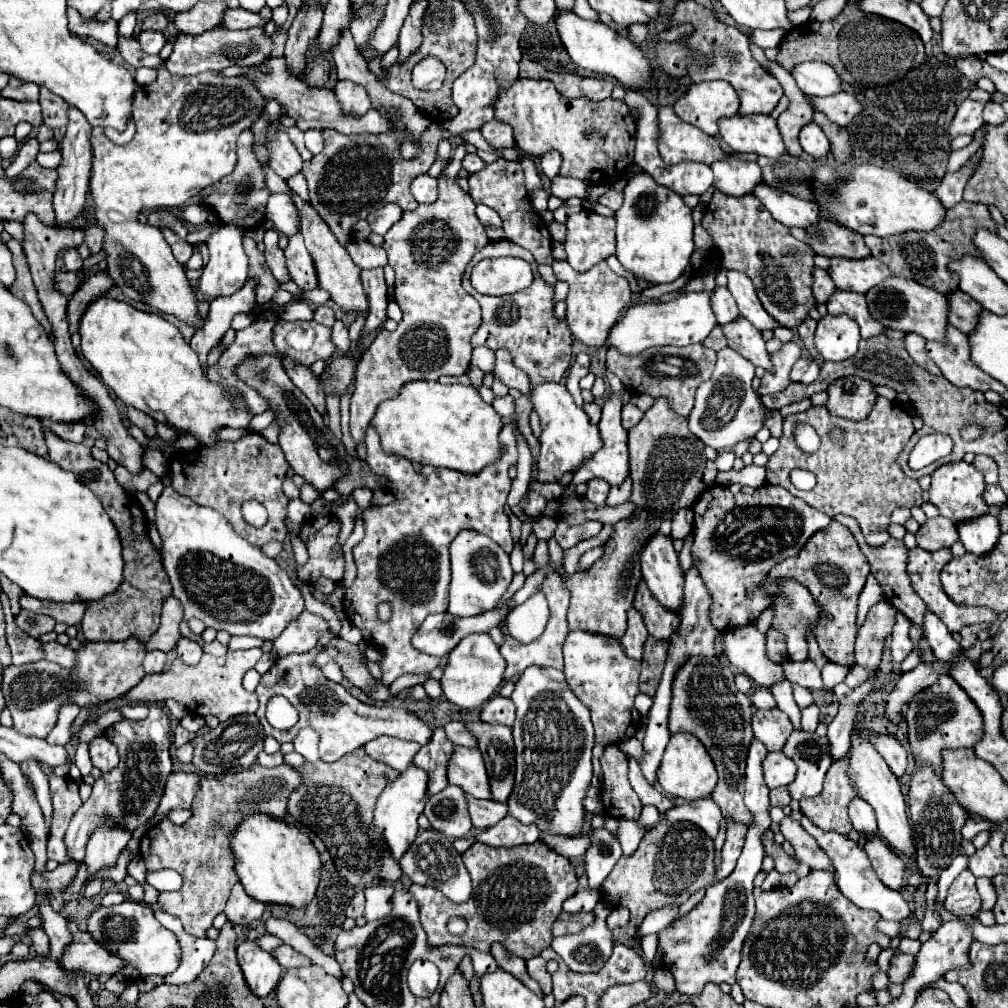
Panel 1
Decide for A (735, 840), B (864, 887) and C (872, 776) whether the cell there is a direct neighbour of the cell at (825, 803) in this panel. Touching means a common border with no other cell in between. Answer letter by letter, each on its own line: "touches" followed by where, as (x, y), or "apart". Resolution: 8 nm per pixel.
A: apart
B: touches (820, 827)
C: touches (848, 777)

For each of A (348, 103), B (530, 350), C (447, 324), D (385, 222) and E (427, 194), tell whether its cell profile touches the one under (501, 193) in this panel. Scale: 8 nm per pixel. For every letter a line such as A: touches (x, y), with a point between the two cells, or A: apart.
A: apart
B: touches (523, 247)
C: touches (472, 197)
D: apart
E: apart

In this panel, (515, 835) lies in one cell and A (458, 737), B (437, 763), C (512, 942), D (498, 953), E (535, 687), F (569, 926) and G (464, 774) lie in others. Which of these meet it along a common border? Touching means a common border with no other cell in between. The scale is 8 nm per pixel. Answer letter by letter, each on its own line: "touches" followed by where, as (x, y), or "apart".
A: apart
B: apart
C: touches (506, 847)
D: apart
E: touches (524, 823)
F: apart
G: apart

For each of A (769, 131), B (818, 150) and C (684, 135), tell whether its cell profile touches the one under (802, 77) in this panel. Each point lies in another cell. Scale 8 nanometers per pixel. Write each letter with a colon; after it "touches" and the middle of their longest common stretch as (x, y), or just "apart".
A: apart
B: apart
C: apart

